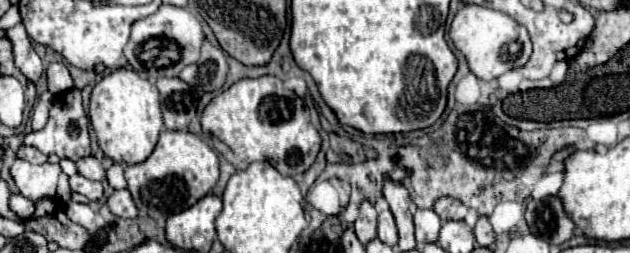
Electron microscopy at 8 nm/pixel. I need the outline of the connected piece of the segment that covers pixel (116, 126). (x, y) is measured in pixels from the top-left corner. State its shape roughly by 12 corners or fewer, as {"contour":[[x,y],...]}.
{"contour":[[134,70],[92,88],[106,156],[138,164],[162,130],[158,88]]}

